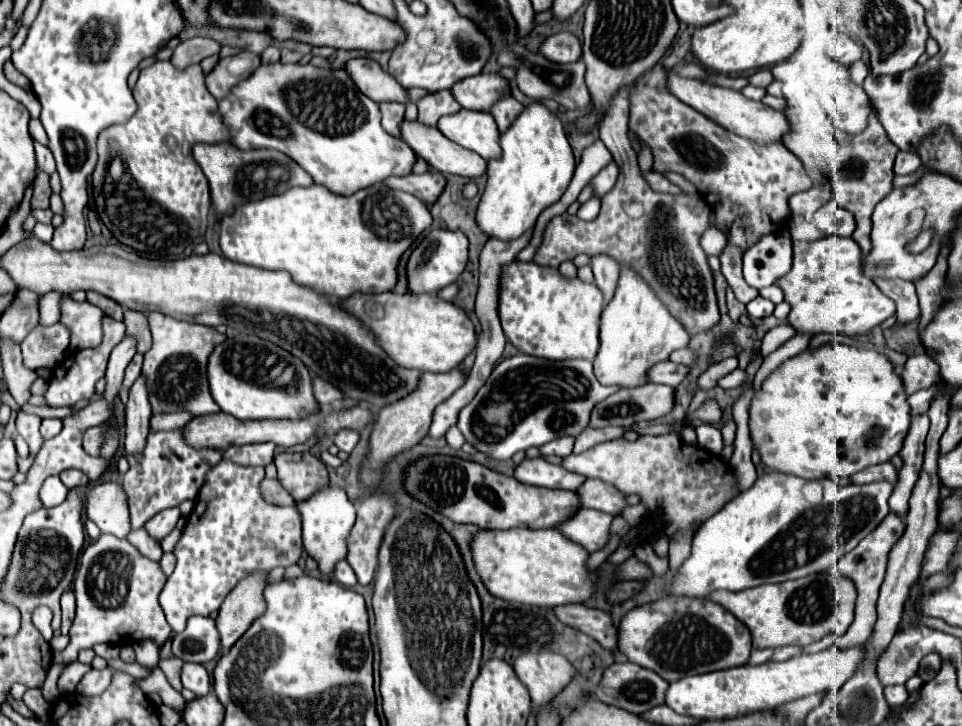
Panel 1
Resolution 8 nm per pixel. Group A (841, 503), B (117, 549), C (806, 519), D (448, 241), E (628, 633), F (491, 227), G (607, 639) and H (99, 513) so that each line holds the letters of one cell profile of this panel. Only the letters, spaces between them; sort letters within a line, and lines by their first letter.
A C
B
D
E
F
G
H

